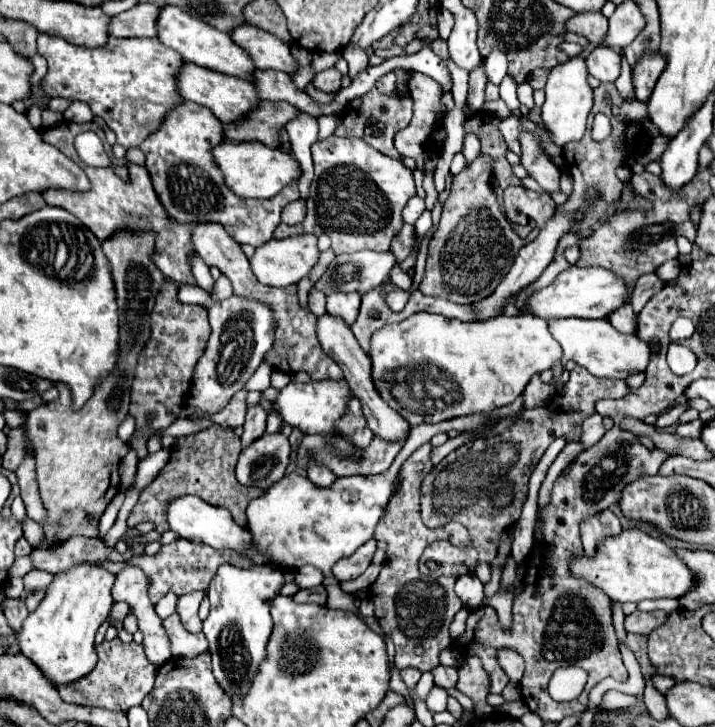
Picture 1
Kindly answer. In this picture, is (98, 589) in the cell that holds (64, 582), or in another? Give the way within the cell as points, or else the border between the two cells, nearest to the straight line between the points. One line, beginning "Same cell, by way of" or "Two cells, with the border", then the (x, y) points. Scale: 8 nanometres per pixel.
Same cell, by way of (81, 584)

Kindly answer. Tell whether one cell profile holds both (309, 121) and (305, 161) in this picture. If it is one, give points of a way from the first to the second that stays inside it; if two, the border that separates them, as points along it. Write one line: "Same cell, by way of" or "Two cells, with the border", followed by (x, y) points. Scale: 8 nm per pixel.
Same cell, by way of (302, 141)

